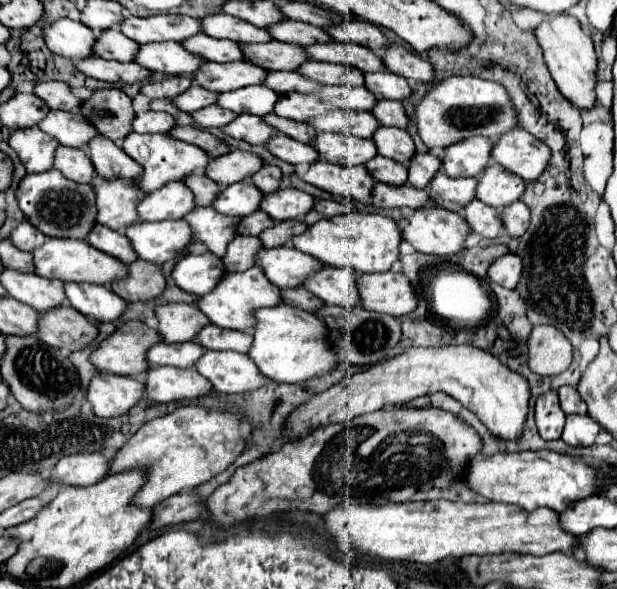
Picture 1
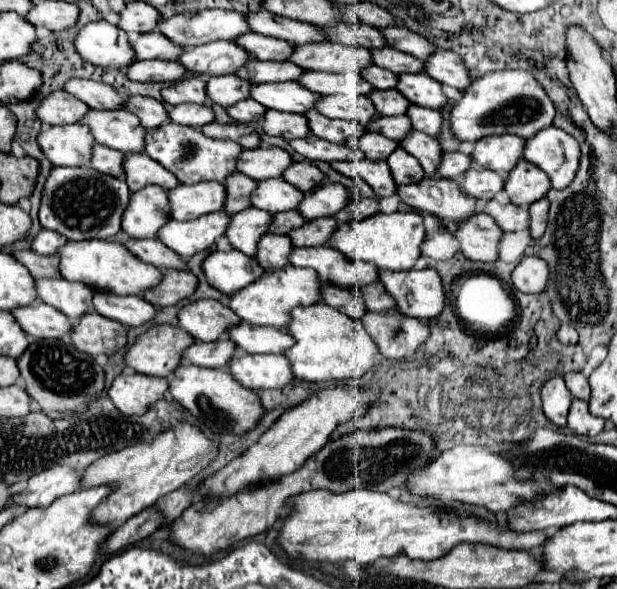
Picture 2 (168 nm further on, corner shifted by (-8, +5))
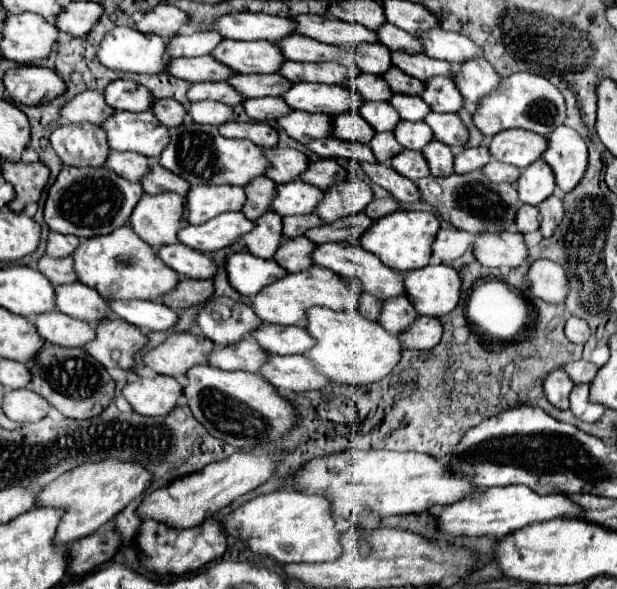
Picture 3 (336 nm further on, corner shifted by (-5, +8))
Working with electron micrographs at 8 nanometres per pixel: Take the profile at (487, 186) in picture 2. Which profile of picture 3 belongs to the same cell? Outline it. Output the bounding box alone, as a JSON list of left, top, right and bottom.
[481,160,521,184]

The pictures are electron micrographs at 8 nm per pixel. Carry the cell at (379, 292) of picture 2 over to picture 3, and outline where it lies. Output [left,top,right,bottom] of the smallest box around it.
[379,294,417,334]

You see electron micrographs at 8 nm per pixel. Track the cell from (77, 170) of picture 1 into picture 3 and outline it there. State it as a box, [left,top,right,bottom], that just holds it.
[105,150,149,182]

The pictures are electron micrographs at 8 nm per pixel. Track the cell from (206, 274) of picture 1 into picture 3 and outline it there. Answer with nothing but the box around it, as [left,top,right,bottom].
[225,252,287,296]

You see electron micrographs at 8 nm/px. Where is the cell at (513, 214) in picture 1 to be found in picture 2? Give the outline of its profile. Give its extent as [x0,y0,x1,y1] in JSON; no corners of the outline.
[530,199,550,239]

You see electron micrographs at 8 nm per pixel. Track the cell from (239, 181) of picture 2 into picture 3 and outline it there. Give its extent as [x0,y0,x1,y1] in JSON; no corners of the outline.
[241,176,275,220]

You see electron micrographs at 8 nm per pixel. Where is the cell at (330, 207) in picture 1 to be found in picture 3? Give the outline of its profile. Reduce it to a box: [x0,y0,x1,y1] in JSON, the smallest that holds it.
[365,198,397,220]

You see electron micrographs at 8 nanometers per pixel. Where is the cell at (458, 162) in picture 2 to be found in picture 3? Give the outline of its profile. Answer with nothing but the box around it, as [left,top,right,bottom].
[453,146,491,174]

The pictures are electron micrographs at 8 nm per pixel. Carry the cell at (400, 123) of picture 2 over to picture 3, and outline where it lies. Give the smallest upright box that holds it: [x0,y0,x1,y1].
[393,120,433,150]

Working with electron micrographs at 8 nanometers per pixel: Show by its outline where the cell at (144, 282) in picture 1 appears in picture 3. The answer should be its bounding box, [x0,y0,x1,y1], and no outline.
[159,278,213,310]

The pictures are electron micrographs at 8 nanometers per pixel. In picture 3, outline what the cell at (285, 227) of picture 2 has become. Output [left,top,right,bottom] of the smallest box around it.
[283,214,323,236]

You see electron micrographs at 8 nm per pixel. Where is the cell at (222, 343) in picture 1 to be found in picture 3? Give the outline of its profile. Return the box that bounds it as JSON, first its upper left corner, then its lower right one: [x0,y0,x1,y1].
[249,324,315,354]

